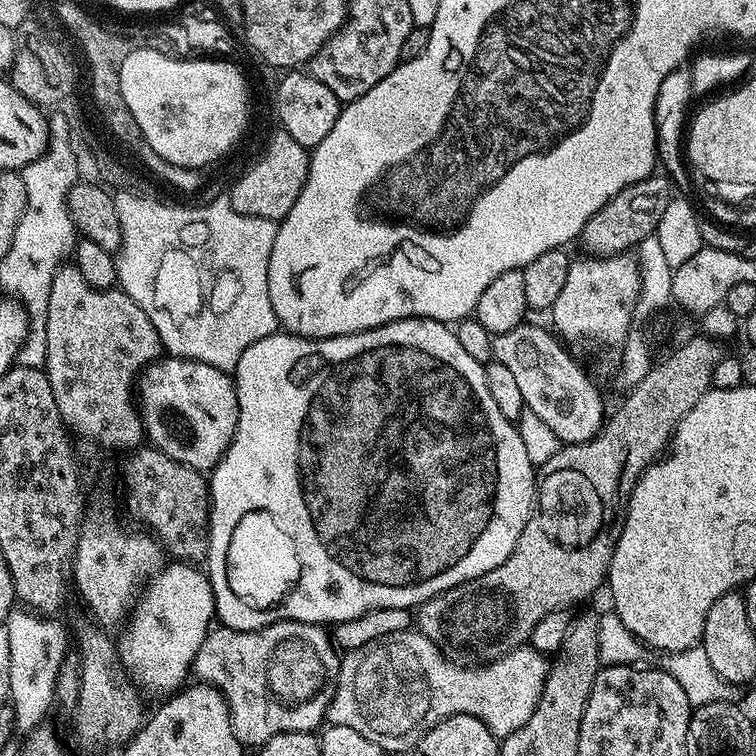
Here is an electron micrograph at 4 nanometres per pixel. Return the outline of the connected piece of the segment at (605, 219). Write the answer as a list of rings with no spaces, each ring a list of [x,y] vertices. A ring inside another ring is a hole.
[[[653,174],[626,186],[626,190],[614,194],[614,198],[610,198],[610,202],[606,202],[598,214],[584,223],[583,251],[593,256],[623,256],[631,253],[647,236],[655,233],[658,221],[662,219],[673,195],[673,183],[664,174]]]

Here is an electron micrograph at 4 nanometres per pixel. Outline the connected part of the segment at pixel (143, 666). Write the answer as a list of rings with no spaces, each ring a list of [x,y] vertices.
[[[188,562],[168,563],[172,564],[166,565],[161,572],[159,569],[149,579],[130,613],[130,619],[123,629],[125,632],[121,634],[120,640],[118,636],[120,661],[128,669],[131,679],[145,689],[148,687],[152,692],[164,692],[163,694],[175,693],[189,679],[187,676],[193,671],[198,650],[208,637],[216,616],[216,599],[207,575],[201,569],[200,572],[196,569],[199,567]]]

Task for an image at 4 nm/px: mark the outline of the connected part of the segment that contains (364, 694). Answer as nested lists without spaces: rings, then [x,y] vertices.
[[[419,630],[386,634],[382,638],[374,638],[374,642],[366,642],[366,646],[358,646],[353,652],[343,653],[340,662],[340,673],[336,679],[334,698],[328,707],[326,720],[328,724],[350,726],[350,730],[358,730],[358,734],[362,734],[362,738],[370,738],[370,742],[377,744],[385,753],[404,752],[407,748],[415,749],[417,745],[419,745],[420,739],[424,737],[435,724],[451,716],[457,716],[458,714],[470,714],[474,718],[478,718],[495,734],[495,736],[497,736],[497,738],[503,738],[510,734],[514,734],[514,730],[518,730],[522,726],[526,726],[526,722],[530,722],[530,714],[534,714],[534,710],[538,706],[538,702],[544,693],[549,667],[549,657],[545,655],[545,653],[538,651],[537,648],[531,646],[518,647],[513,650],[513,652],[508,652],[505,656],[499,656],[496,660],[483,666],[461,666],[453,661],[447,660],[438,650],[438,646],[434,646],[434,642],[430,642],[430,638],[423,636]]]

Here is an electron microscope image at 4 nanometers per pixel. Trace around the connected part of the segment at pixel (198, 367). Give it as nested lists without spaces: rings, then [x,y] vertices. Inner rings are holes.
[[[179,356],[161,358],[155,364],[149,364],[140,373],[140,379],[138,381],[138,411],[140,413],[140,421],[144,423],[145,437],[150,441],[151,447],[156,448],[159,452],[166,454],[170,458],[174,458],[180,464],[201,470],[211,470],[216,467],[218,461],[226,454],[226,450],[230,446],[230,442],[234,438],[236,427],[238,426],[238,394],[236,393],[236,382],[229,373],[218,370],[214,366],[206,366],[206,362],[181,360]]]

